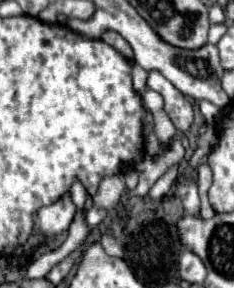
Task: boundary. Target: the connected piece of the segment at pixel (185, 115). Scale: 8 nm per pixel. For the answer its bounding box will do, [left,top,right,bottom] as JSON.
[148,71,194,133]

